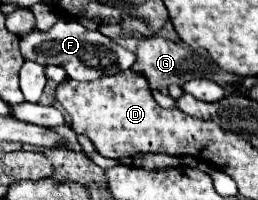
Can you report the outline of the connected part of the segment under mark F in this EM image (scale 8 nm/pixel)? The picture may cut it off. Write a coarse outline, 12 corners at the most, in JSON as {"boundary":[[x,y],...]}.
{"boundary":[[60,19],[20,39],[24,59],[76,81],[130,69],[134,53]]}

